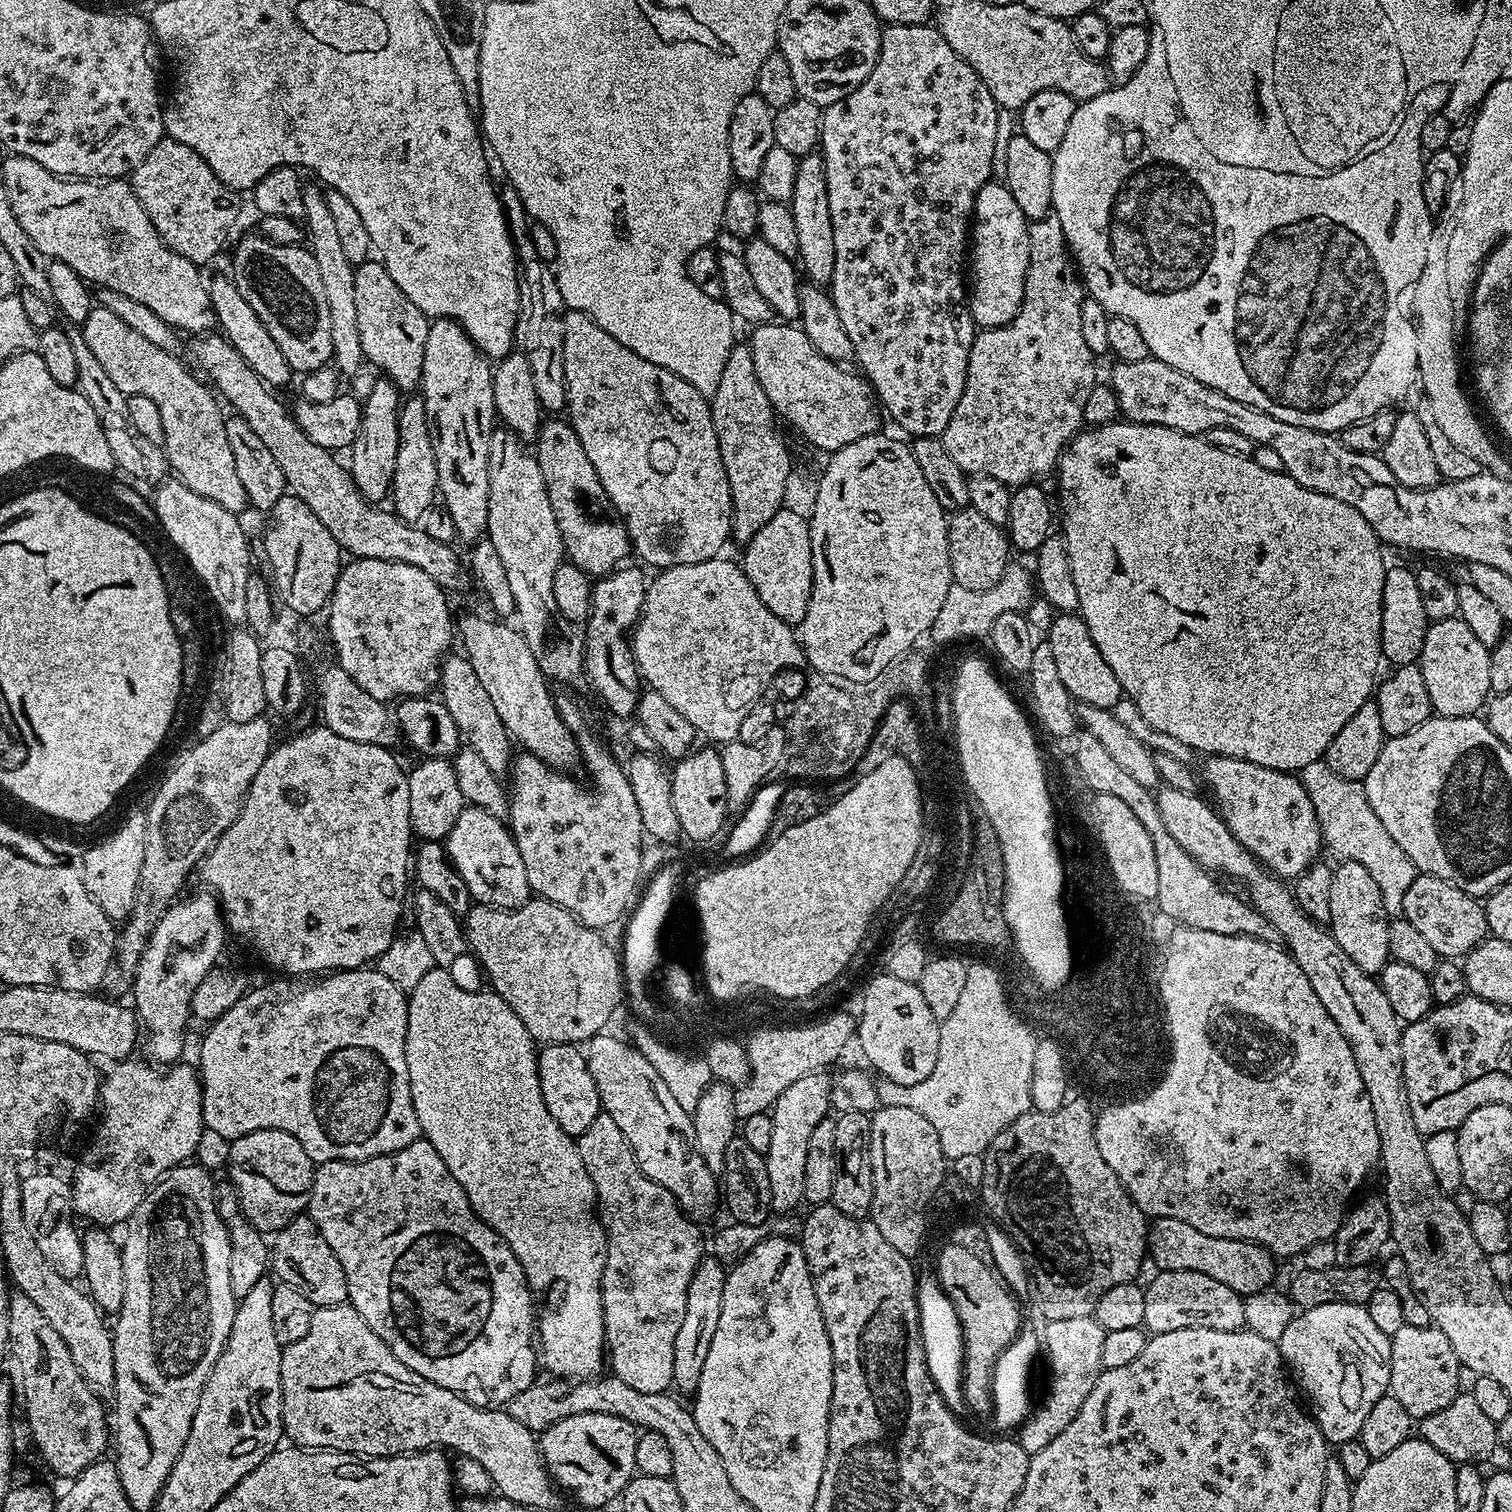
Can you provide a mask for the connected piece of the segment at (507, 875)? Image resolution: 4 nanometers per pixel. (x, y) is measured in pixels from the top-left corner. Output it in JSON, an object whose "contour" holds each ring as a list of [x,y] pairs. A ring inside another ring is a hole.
{"contour":[[[465,806],[454,830],[446,838],[448,859],[452,861],[458,874],[462,874],[462,882],[470,890],[473,901],[489,908],[515,910],[533,899],[530,878],[526,878],[526,866],[522,863],[522,854],[518,854],[518,846],[514,842],[507,823],[494,814],[486,814],[486,810]]]}

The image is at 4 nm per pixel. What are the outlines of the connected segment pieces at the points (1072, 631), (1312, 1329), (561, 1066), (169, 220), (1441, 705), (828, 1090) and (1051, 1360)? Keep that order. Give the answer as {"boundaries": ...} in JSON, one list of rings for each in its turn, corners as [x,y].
{"boundaries":[[[[1074,612],[1056,614],[1046,635],[1046,643],[1054,653],[1058,674],[1073,701],[1099,708],[1115,709],[1116,703],[1122,698],[1120,683],[1118,678],[1114,678],[1114,670],[1110,670],[1106,658],[1102,658],[1098,646],[1094,646],[1094,638],[1090,638],[1090,630],[1080,615]]],[[[1323,1304],[1305,1308],[1293,1315],[1278,1343],[1291,1375],[1300,1379],[1305,1394],[1312,1399],[1313,1417],[1324,1412],[1324,1392],[1336,1392],[1336,1384],[1360,1384],[1361,1422],[1366,1422],[1370,1406],[1389,1391],[1392,1342],[1378,1330],[1363,1304]]],[[[546,1044],[539,1049],[536,1065],[546,1110],[550,1110],[554,1122],[558,1122],[566,1134],[580,1137],[590,1122],[602,1115],[598,1086],[594,1086],[594,1078],[590,1078],[587,1055],[575,1044]]],[[[160,140],[143,162],[132,169],[130,183],[162,242],[197,266],[210,263],[223,250],[240,216],[237,189],[227,188],[197,152],[177,140]]],[[[1453,618],[1429,623],[1418,667],[1422,670],[1422,678],[1426,678],[1426,688],[1430,690],[1433,713],[1438,716],[1477,715],[1492,692],[1491,657],[1491,651],[1478,642],[1474,630],[1470,630],[1464,620]]],[[[827,1071],[815,1072],[806,1078],[798,1078],[794,1086],[786,1086],[782,1094],[776,1099],[770,1115],[774,1122],[774,1131],[770,1141],[770,1150],[766,1153],[766,1174],[770,1174],[770,1198],[772,1199],[773,1213],[788,1212],[799,1204],[805,1203],[804,1183],[806,1182],[806,1146],[810,1146],[810,1136],[814,1134],[814,1128],[818,1122],[829,1119],[832,1108],[832,1085],[833,1077],[828,1077]]],[[[1095,1315],[1082,1318],[1062,1318],[1050,1320],[1043,1325],[1042,1348],[1048,1351],[1048,1368],[1052,1371],[1052,1385],[1048,1388],[1048,1397],[1044,1400],[1044,1408],[1031,1413],[1018,1428],[1018,1439],[1022,1450],[1028,1453],[1043,1450],[1078,1418],[1078,1410],[1082,1410],[1082,1402],[1090,1390],[1094,1390],[1094,1382],[1098,1382],[1100,1373],[1104,1371],[1102,1362],[1102,1342],[1104,1328],[1098,1326]]]]}

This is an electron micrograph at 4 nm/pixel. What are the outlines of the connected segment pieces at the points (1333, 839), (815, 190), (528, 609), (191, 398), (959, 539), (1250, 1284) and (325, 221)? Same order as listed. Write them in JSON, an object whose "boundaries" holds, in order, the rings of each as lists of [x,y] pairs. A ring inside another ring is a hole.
{"boundaries":[[[[1324,758],[1299,769],[1298,775],[1314,802],[1320,835],[1327,851],[1329,848],[1337,861],[1358,862],[1358,866],[1364,867],[1373,876],[1378,890],[1382,890],[1382,906],[1386,906],[1386,914],[1390,918],[1403,917],[1406,892],[1415,882],[1418,870],[1414,862],[1410,862],[1406,850],[1390,838],[1378,814],[1374,814],[1374,806],[1370,806],[1370,798],[1366,798],[1363,783],[1334,774]]],[[[823,155],[799,157],[798,174],[794,178],[794,194],[790,207],[794,214],[794,226],[798,226],[800,251],[798,264],[803,275],[811,283],[821,286],[831,285],[834,278],[834,226],[830,226],[830,198],[826,198],[826,170]]],[[[493,427],[488,463],[490,506],[486,536],[494,542],[494,550],[498,550],[498,555],[502,557],[502,566],[506,566],[506,579],[510,582],[510,591],[514,593],[516,603],[514,616],[515,619],[520,619],[518,631],[526,638],[526,646],[530,646],[534,662],[538,662],[538,666],[549,681],[576,684],[584,676],[584,637],[578,631],[577,625],[562,618],[562,610],[558,610],[558,602],[554,602],[554,576],[558,566],[566,560],[564,543],[560,537],[558,522],[554,518],[554,510],[550,507],[550,494],[546,490],[542,470],[535,455],[524,448],[527,448],[525,441],[521,440],[511,428]]],[[[93,306],[82,326],[82,335],[86,346],[90,346],[90,354],[98,358],[98,363],[102,365],[102,370],[106,370],[110,382],[114,382],[114,386],[118,386],[118,390],[122,390],[126,398],[141,396],[150,398],[158,405],[164,435],[162,447],[164,453],[168,455],[168,466],[174,473],[175,479],[180,480],[190,490],[194,490],[194,494],[202,494],[202,498],[210,498],[210,502],[218,502],[222,510],[243,513],[243,508],[247,509],[249,502],[242,481],[238,479],[238,470],[234,470],[234,453],[231,452],[230,442],[226,439],[224,425],[226,416],[225,413],[220,413],[221,401],[214,395],[213,389],[195,371],[188,372],[187,366],[179,360],[181,358],[179,355],[158,350],[158,346],[142,338],[138,330],[130,330],[130,326],[126,326],[122,318],[110,314],[110,310]]],[[[971,506],[951,513],[948,522],[948,549],[953,581],[970,591],[984,592],[998,585],[1010,563],[1010,541],[1005,529],[990,522],[986,514],[978,514],[978,510]]],[[[1165,1216],[1155,1217],[1149,1223],[1147,1253],[1151,1263],[1153,1260],[1155,1264],[1154,1268],[1159,1271],[1181,1272],[1182,1270],[1190,1270],[1192,1273],[1209,1275],[1243,1296],[1267,1291],[1273,1285],[1271,1282],[1274,1278],[1276,1260],[1270,1251],[1258,1244],[1253,1244],[1252,1241],[1214,1238],[1213,1235],[1202,1233],[1188,1222],[1183,1222],[1182,1219],[1166,1218]]],[[[319,187],[304,189],[306,214],[303,223],[306,225],[306,244],[318,262],[318,275],[322,278],[322,287],[326,293],[326,307],[330,309],[330,340],[332,342],[332,360],[335,367],[345,377],[352,376],[365,363],[362,350],[362,338],[358,336],[358,309],[354,303],[355,267],[346,258],[330,206],[326,206],[324,192]]]]}

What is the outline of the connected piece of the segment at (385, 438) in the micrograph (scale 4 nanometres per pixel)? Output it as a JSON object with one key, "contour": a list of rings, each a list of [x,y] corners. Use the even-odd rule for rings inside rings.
{"contour":[[[379,379],[373,382],[368,397],[363,397],[360,433],[354,438],[350,449],[352,477],[364,499],[369,502],[384,502],[389,499],[394,466],[398,459],[398,418],[402,393],[399,388],[394,387],[391,380]]]}

